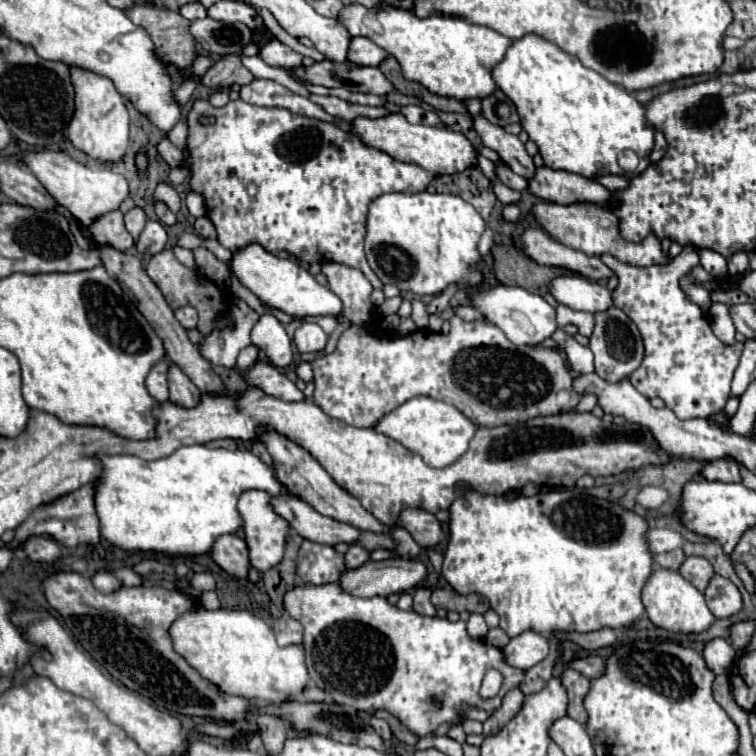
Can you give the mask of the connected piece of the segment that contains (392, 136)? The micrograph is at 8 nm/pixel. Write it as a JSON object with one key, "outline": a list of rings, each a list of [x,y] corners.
{"outline":[[[391,113],[381,119],[357,117],[353,121],[353,131],[361,137],[365,145],[381,149],[393,155],[395,159],[417,163],[433,175],[453,175],[453,173],[465,171],[467,167],[477,165],[477,149],[471,145],[471,141],[463,133],[451,131],[447,127],[411,125],[403,115],[397,115],[397,113]]]}

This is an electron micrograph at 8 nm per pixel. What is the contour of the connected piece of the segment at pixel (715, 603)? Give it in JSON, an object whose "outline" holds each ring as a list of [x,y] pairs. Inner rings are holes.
{"outline":[[[715,575],[713,583],[709,583],[705,589],[705,599],[717,619],[727,619],[743,609],[743,597],[739,589],[729,579],[719,575]]]}

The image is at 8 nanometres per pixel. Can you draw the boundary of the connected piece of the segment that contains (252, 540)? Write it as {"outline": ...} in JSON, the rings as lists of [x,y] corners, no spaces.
{"outline":[[[245,491],[237,503],[241,517],[243,517],[243,531],[245,531],[245,541],[249,547],[249,559],[251,565],[265,573],[273,567],[277,567],[285,555],[285,545],[287,545],[287,533],[289,533],[289,523],[273,511],[271,497],[265,495],[265,491]]]}

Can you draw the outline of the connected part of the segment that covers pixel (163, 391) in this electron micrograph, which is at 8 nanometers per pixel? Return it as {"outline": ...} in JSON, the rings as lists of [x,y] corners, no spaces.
{"outline":[[[161,361],[161,363],[157,363],[157,367],[153,367],[153,371],[147,377],[147,389],[149,389],[149,393],[155,399],[159,399],[161,403],[169,401],[167,371],[169,371],[169,361]]]}

